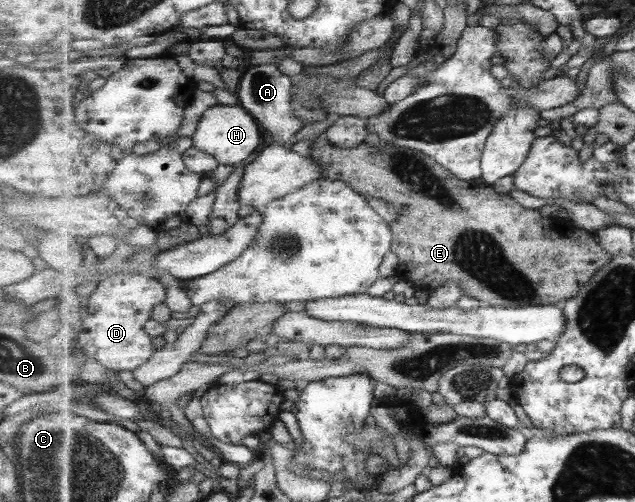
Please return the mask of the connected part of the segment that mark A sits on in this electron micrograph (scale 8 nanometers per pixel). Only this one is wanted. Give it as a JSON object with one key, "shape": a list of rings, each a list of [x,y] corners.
{"shape":[[[277,63],[248,66],[243,69],[237,102],[258,120],[266,139],[287,144],[304,126],[301,117],[297,116],[292,101],[295,79],[294,76],[280,72]]]}

